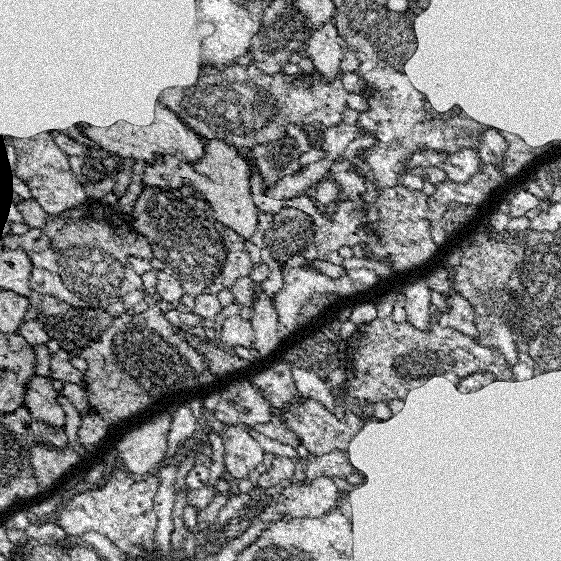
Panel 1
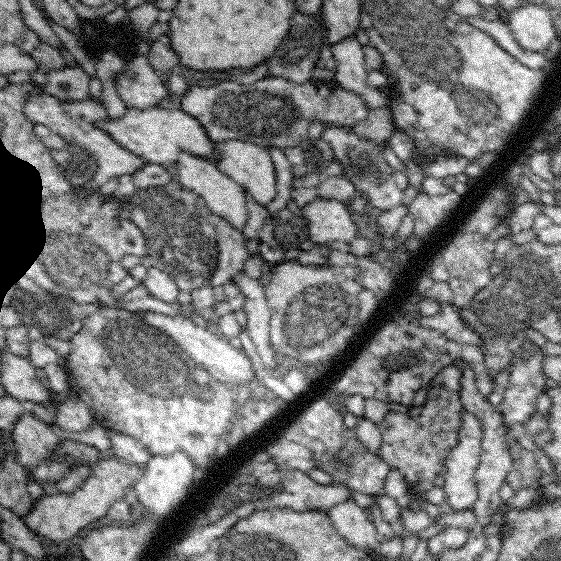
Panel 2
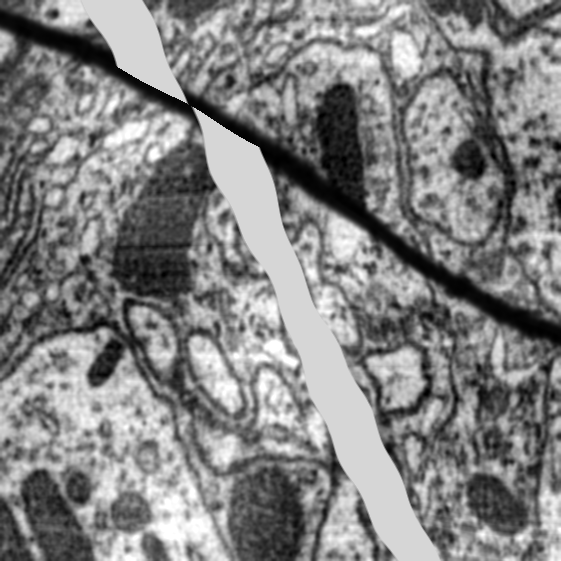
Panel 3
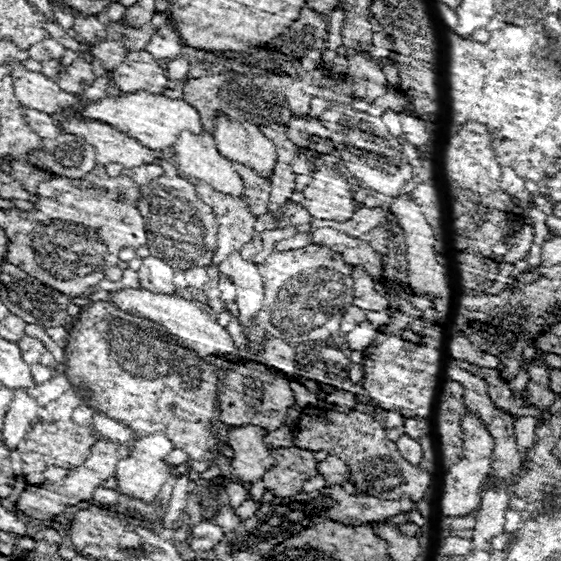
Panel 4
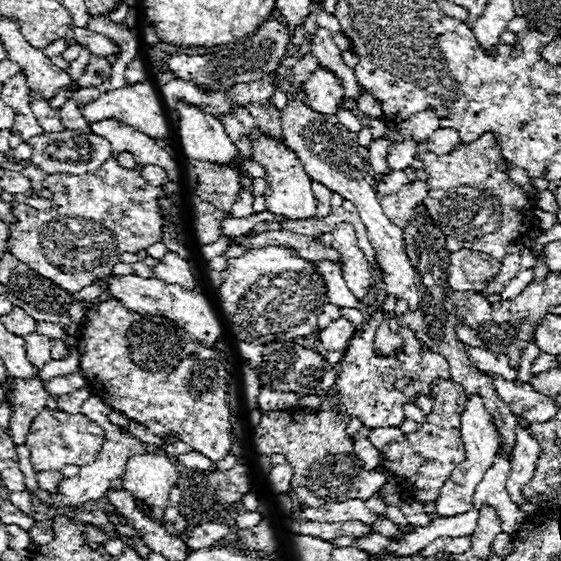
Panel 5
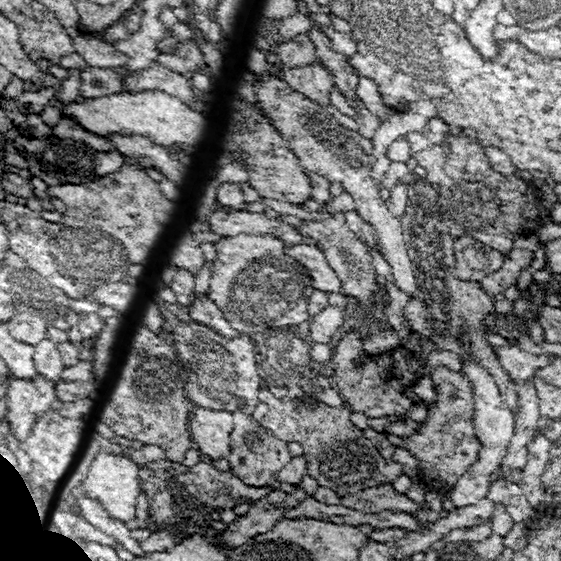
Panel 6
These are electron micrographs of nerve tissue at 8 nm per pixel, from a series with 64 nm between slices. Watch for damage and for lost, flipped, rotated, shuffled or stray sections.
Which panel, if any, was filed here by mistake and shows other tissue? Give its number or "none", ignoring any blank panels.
3

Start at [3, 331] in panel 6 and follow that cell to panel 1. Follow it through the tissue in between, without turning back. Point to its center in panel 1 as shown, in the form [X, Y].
[41, 399]

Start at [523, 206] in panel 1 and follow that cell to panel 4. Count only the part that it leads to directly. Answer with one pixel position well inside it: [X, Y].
[521, 241]

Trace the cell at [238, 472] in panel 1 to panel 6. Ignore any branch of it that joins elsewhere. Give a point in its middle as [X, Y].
[210, 431]

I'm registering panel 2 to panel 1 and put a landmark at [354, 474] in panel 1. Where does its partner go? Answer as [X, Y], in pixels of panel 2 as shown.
[328, 470]

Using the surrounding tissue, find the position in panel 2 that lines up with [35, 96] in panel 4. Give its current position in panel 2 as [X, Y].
[37, 104]

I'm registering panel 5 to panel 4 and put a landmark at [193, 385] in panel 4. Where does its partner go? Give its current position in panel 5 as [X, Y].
[204, 380]

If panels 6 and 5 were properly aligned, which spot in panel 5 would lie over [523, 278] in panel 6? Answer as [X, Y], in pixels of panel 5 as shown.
[518, 283]

